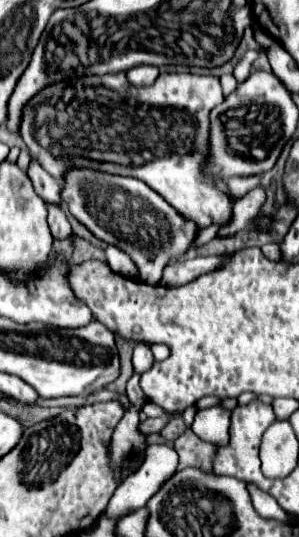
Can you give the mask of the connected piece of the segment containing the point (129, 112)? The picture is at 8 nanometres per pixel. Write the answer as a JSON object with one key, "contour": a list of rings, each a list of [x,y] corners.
{"contour":[[[169,65],[160,68],[158,80],[152,86],[132,86],[124,72],[104,76],[78,76],[54,82],[42,88],[24,106],[20,118],[20,138],[26,142],[32,158],[58,180],[72,166],[90,166],[94,170],[132,176],[146,182],[184,218],[190,218],[198,228],[210,224],[226,224],[232,216],[230,200],[214,186],[214,176],[206,176],[204,160],[208,160],[210,112],[224,102],[220,78],[209,75],[206,68]]]}

